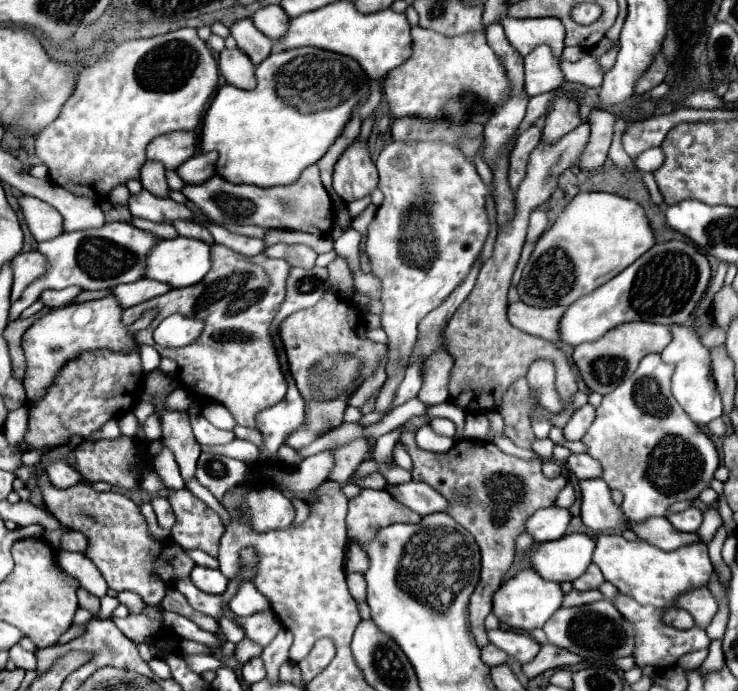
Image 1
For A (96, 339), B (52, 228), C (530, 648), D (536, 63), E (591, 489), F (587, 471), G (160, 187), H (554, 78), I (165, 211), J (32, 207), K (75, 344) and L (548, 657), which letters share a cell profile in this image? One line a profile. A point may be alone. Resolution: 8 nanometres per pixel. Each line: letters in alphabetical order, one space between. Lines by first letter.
A K
B J
C
D H
E
F
G
I
L

